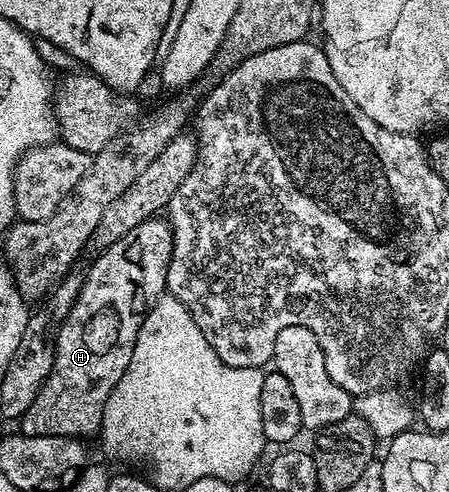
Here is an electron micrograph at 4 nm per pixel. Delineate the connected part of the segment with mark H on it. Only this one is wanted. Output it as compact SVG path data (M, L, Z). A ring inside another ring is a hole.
M155 217L144 221L140 225L136 225L136 229L132 229L128 233L124 233L124 237L120 237L120 241L116 241L111 247L105 248L101 252L102 255L90 267L90 272L85 272L82 288L76 297L76 301L72 305L72 309L68 313L68 317L63 321L62 327L58 330L58 340L54 343L54 364L52 365L52 373L44 381L44 385L40 389L40 393L36 393L36 401L32 401L32 405L27 409L26 414L20 420L21 430L31 435L73 435L75 437L87 437L86 435L97 436L102 430L102 418L104 417L104 405L108 401L108 397L112 393L112 389L116 389L116 381L120 381L120 377L124 377L124 369L128 369L128 361L132 361L132 349L136 345L136 337L140 325L144 321L144 317L153 307L154 302L159 299L166 291L166 278L168 277L168 265L172 257L172 245L174 244L174 233L169 222L163 221L161 218Z

